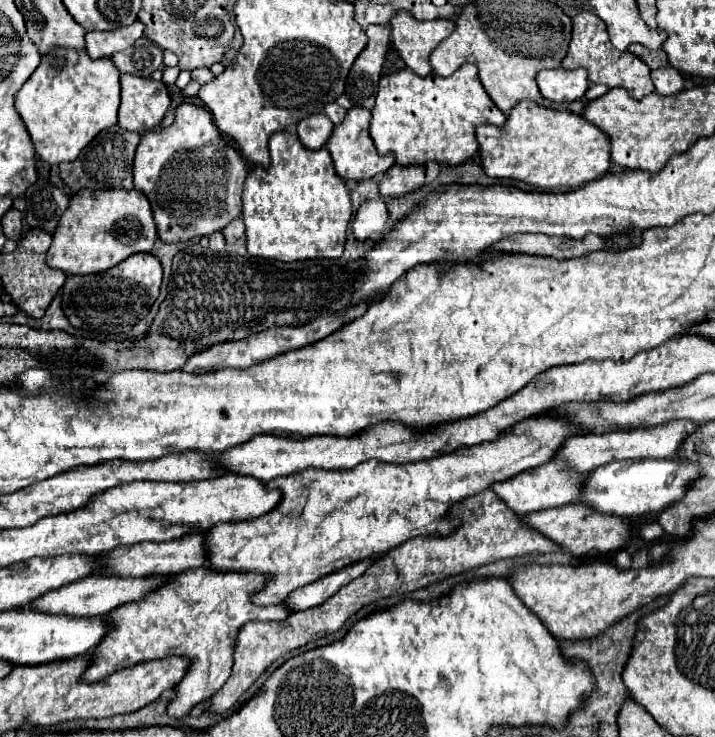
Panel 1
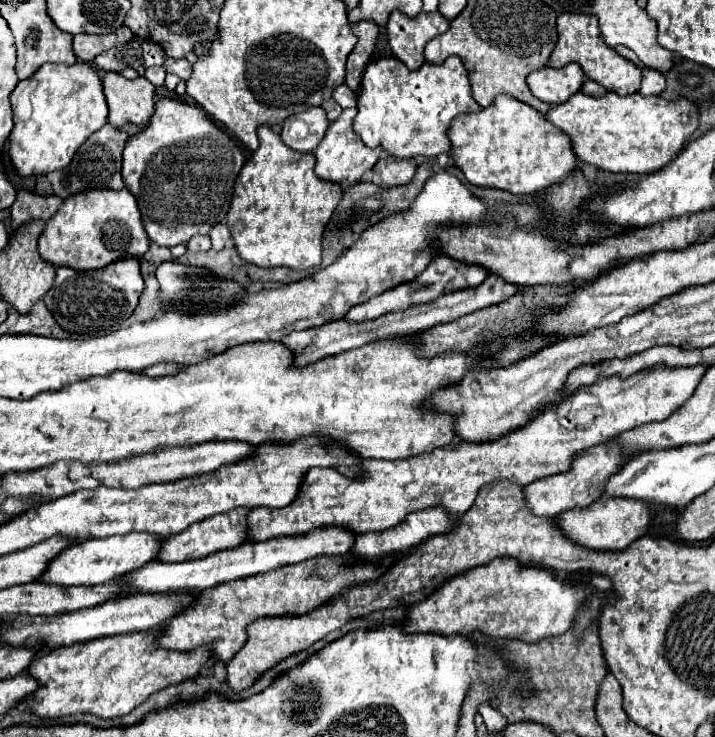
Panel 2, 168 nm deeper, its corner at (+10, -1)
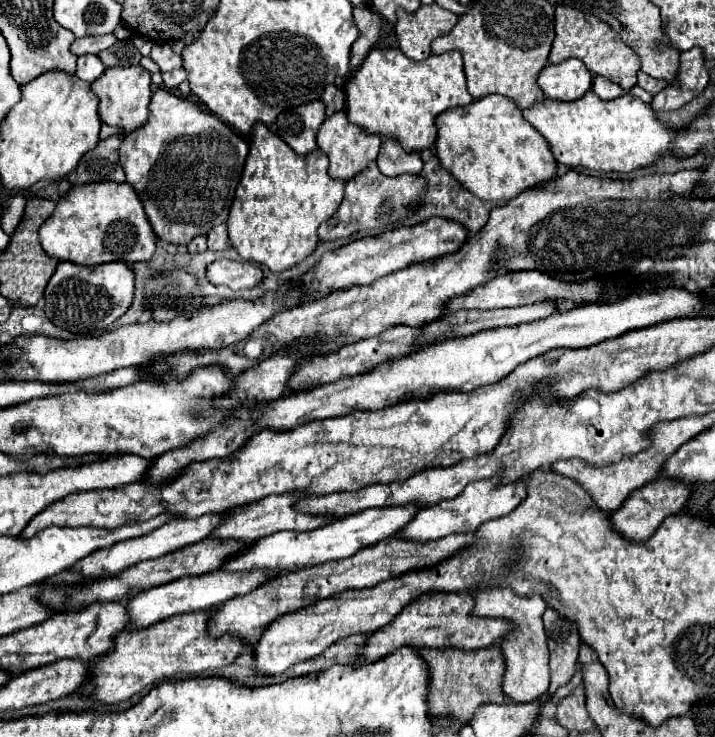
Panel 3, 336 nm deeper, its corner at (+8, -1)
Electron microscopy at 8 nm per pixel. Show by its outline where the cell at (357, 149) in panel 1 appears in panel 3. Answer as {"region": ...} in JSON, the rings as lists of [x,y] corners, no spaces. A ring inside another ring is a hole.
{"region":[[[338,111],[332,117],[328,117],[322,125],[320,131],[316,135],[318,139],[318,147],[328,155],[330,159],[330,169],[328,173],[336,179],[342,181],[350,181],[356,173],[360,173],[362,169],[366,169],[370,163],[376,161],[378,151],[380,151],[380,135],[368,135],[362,127],[352,125],[346,119],[346,111]]]}

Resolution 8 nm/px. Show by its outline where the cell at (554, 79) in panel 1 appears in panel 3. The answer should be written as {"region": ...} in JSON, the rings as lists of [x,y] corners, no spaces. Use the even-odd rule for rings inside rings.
{"region":[[[568,59],[560,65],[546,65],[538,85],[546,97],[556,101],[576,101],[592,87],[592,73],[580,59]]]}

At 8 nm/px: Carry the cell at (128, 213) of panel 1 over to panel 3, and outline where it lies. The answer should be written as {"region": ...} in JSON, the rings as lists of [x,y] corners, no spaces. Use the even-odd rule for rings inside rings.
{"region":[[[86,183],[72,187],[40,227],[42,249],[76,265],[102,265],[120,261],[126,265],[148,261],[154,255],[156,233],[130,183]]]}

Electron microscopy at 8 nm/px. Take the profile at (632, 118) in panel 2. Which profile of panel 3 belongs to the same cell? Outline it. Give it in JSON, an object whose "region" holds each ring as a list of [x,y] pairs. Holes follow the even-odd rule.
{"region":[[[588,91],[582,99],[576,99],[576,103],[544,99],[528,109],[522,109],[522,115],[546,139],[558,165],[606,173],[630,173],[654,163],[670,149],[670,143],[680,131],[662,125],[652,107],[630,93],[614,101],[602,101],[598,95],[594,95],[594,91]]]}

